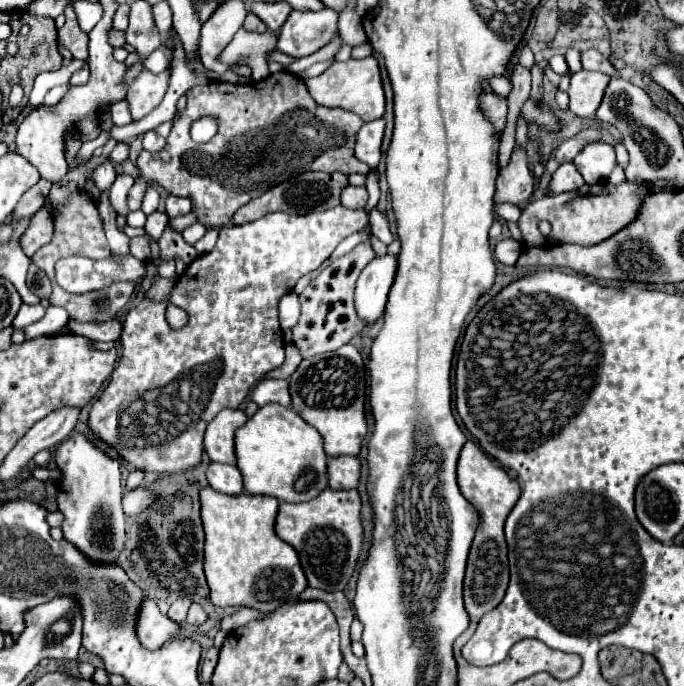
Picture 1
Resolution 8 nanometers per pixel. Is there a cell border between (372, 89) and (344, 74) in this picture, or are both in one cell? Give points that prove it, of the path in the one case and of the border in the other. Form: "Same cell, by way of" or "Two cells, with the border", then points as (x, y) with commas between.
Same cell, by way of (358, 86)

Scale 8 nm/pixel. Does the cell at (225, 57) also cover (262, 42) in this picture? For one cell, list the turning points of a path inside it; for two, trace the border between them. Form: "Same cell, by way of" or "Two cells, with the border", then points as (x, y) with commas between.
Same cell, by way of (244, 44)

